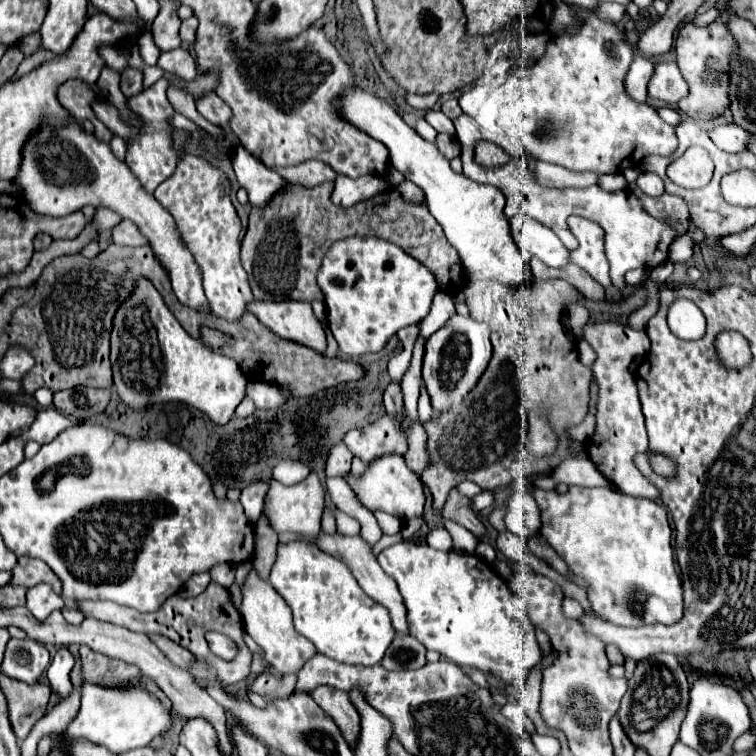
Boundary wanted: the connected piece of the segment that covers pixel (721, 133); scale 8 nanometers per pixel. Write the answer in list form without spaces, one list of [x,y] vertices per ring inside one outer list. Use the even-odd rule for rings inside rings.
[[[717,125],[709,131],[709,137],[719,149],[727,153],[741,153],[747,149],[751,133],[737,125]]]

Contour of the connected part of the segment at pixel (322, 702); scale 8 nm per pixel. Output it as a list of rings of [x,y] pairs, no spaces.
[[[319,685],[317,689],[313,689],[311,697],[337,723],[349,745],[353,745],[359,735],[359,723],[357,723],[357,711],[353,711],[353,705],[349,705],[347,693],[327,685]]]

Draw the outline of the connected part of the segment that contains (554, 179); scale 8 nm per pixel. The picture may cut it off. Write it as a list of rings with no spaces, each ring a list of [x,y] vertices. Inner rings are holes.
[[[535,161],[535,175],[541,177],[539,181],[547,187],[587,187],[597,183],[599,175],[597,173],[573,173],[567,171],[559,165],[551,165],[551,163],[543,163],[543,161]]]

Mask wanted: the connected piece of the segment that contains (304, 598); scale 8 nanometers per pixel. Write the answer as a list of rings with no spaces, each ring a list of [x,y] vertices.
[[[307,541],[279,543],[269,581],[291,607],[295,631],[307,637],[321,655],[363,667],[381,663],[395,637],[389,611],[361,591],[345,563]]]

